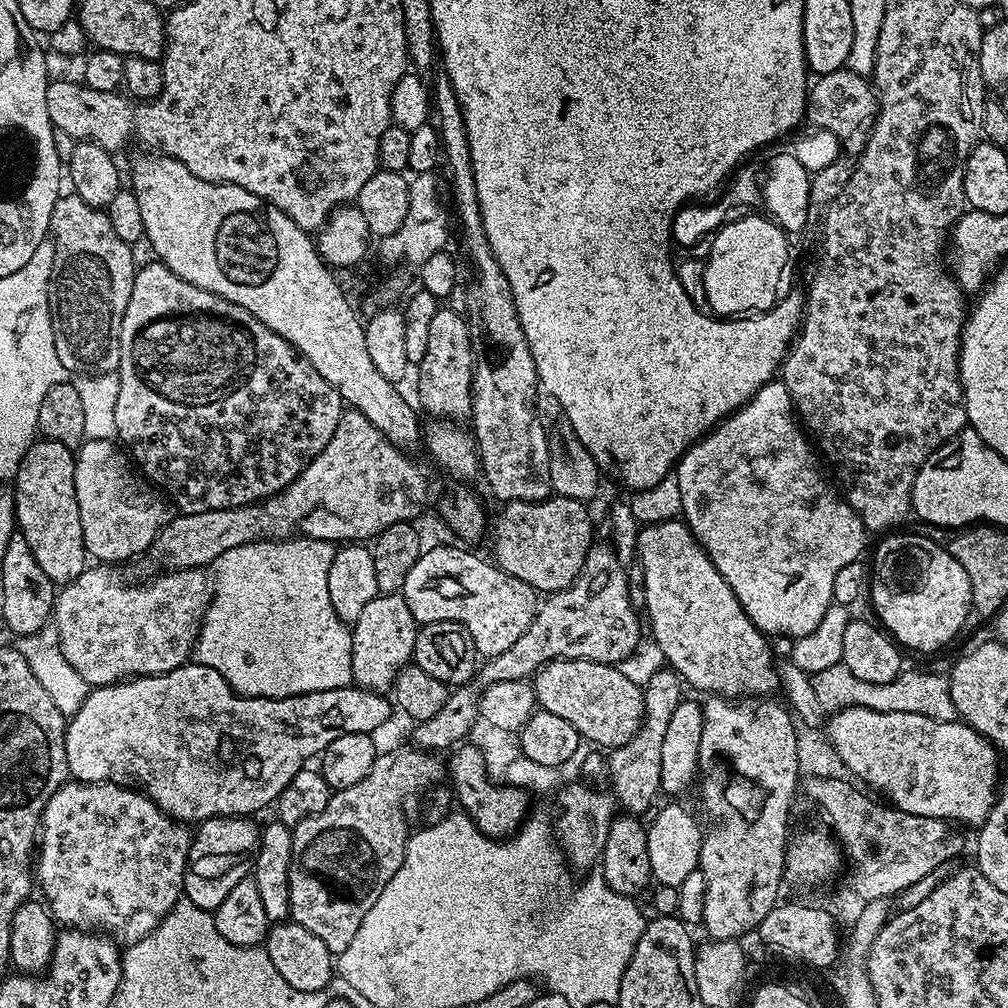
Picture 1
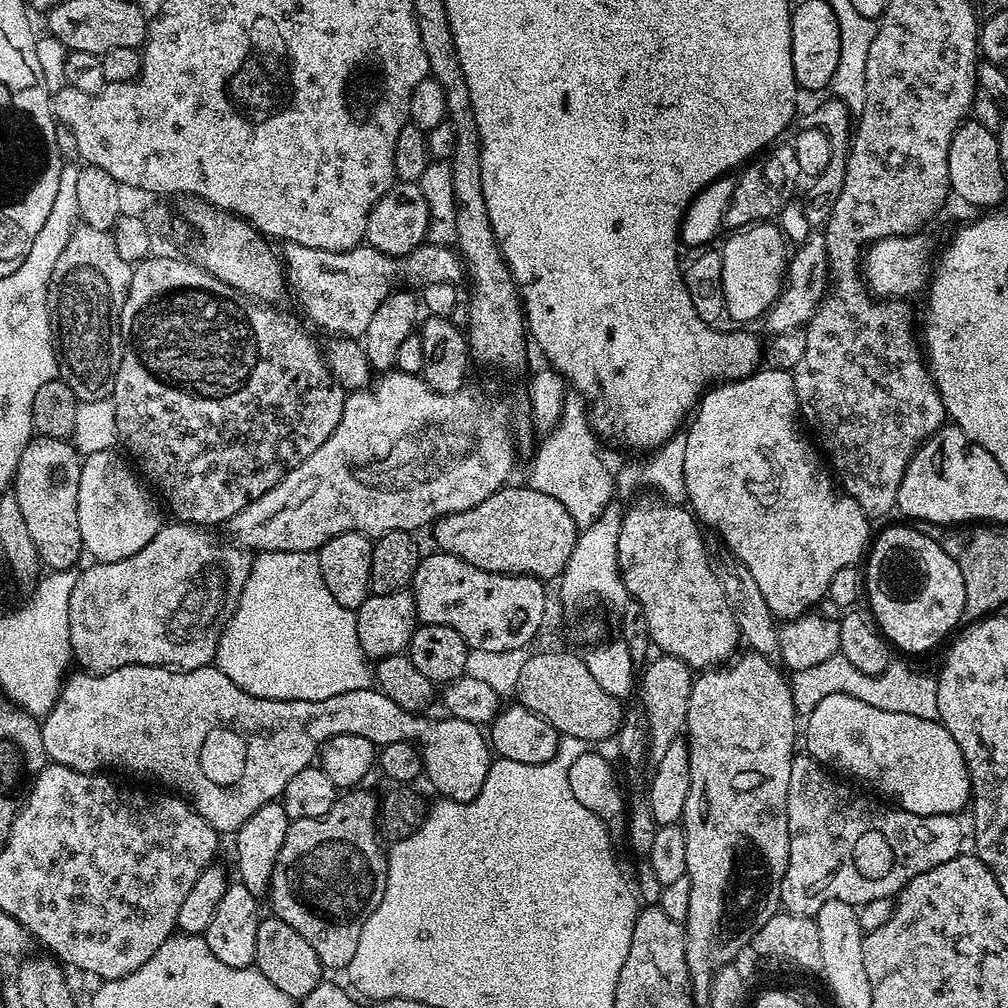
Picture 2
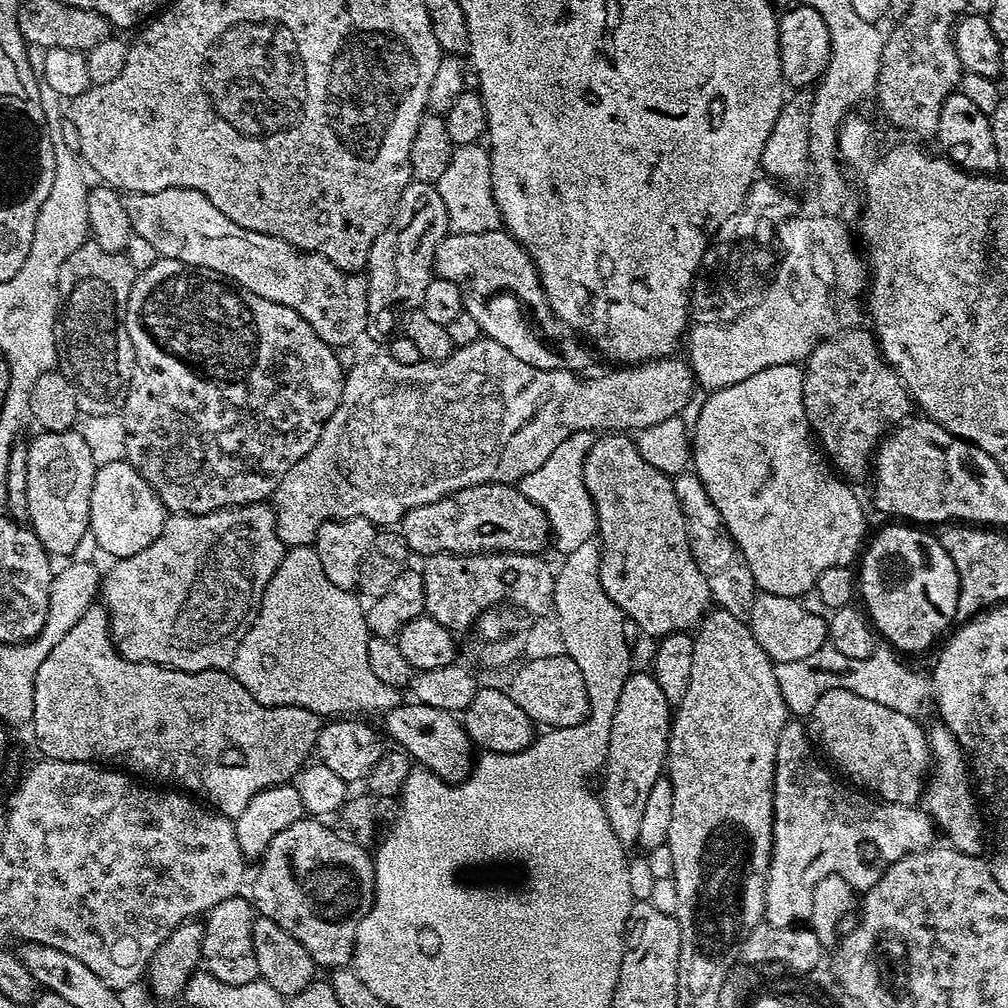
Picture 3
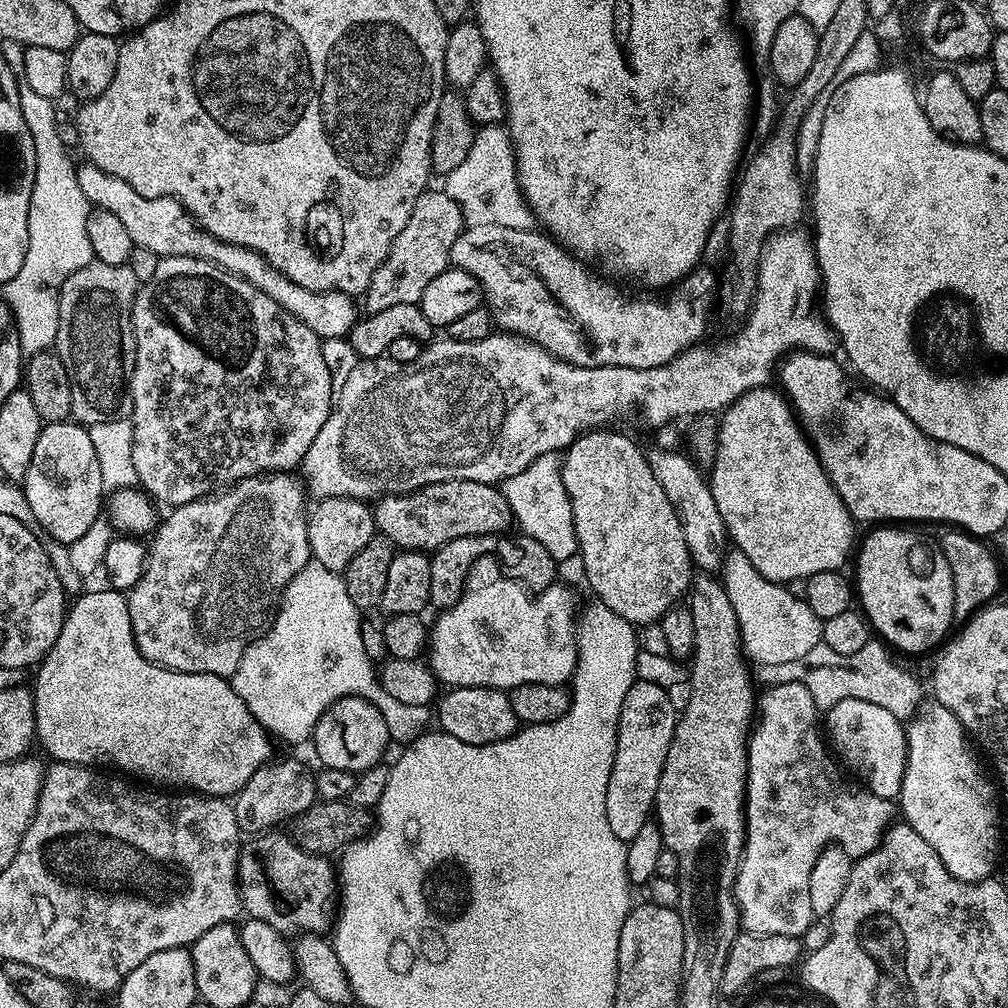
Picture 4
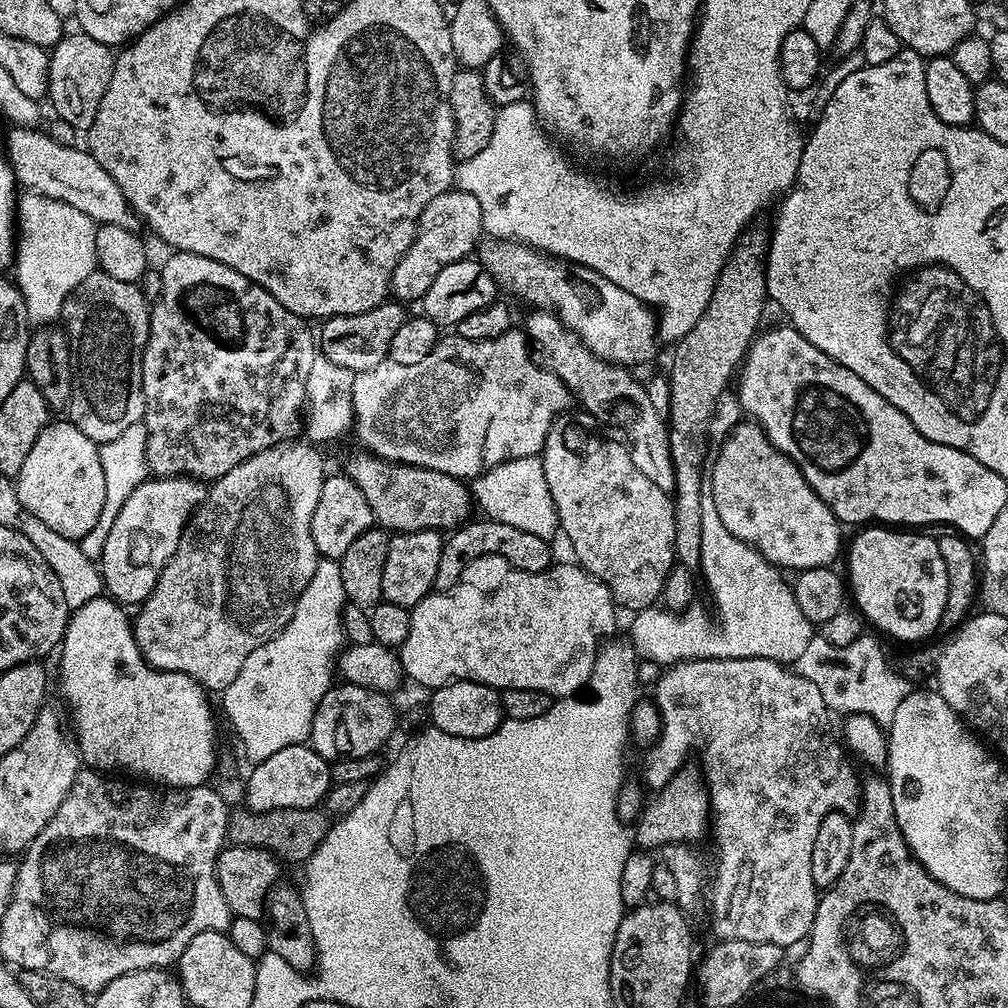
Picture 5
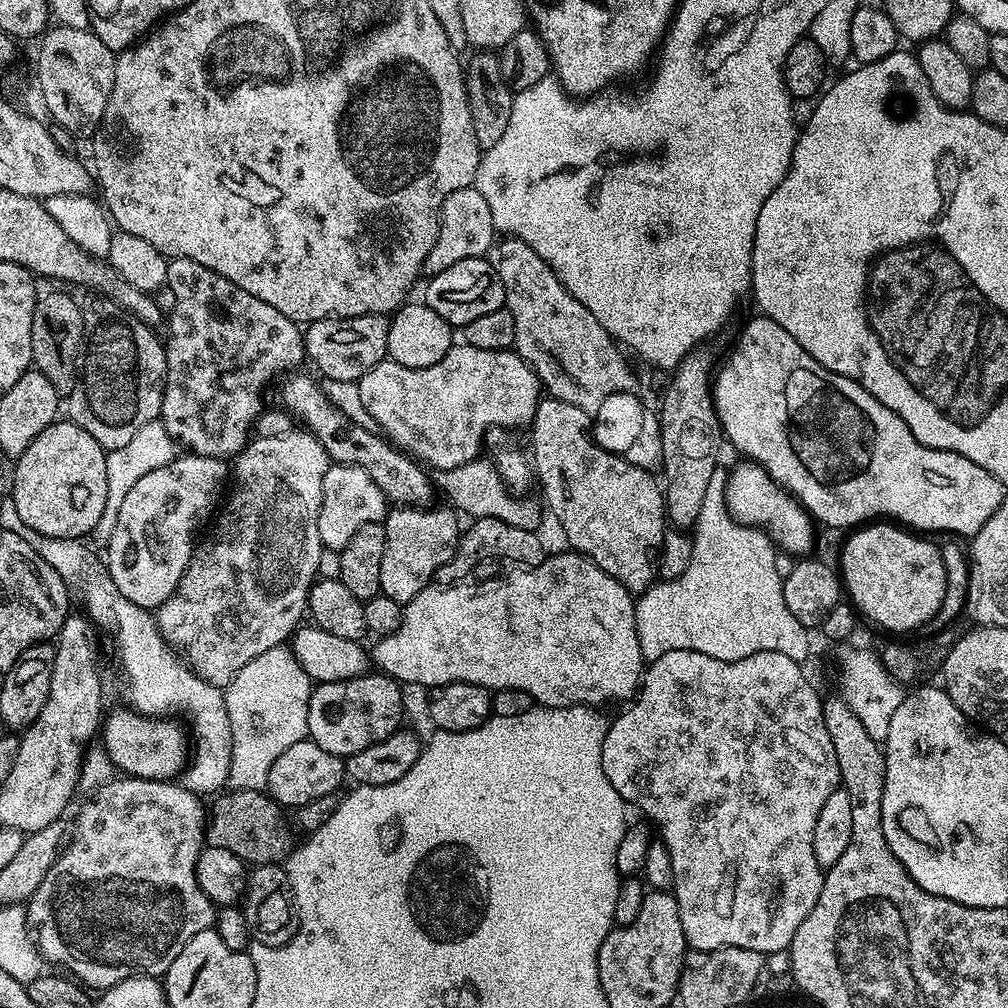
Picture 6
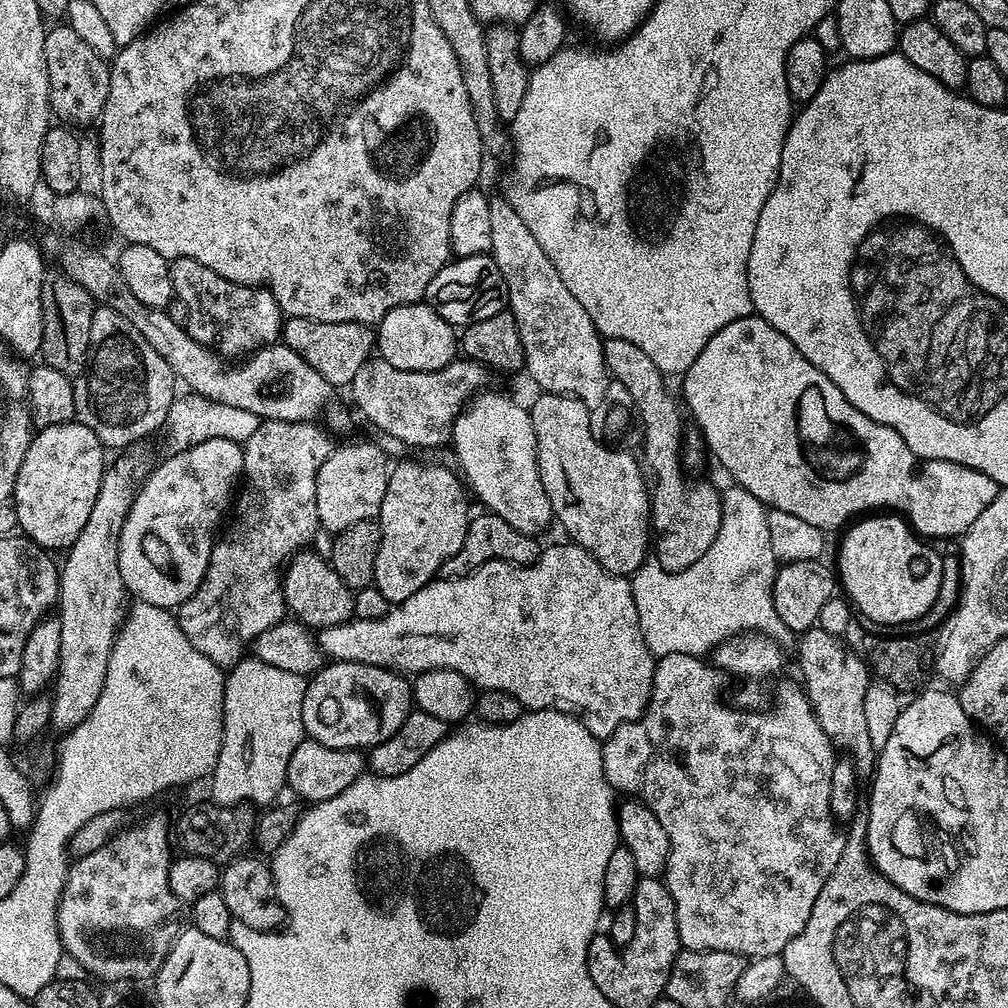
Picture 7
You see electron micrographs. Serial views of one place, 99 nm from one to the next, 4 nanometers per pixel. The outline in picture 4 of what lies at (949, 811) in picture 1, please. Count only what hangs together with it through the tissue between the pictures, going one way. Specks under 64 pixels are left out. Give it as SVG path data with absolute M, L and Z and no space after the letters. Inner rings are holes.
M846 698L826 712L826 736L843 767L863 787L883 800L899 797L908 761L908 734L900 718L872 702Z

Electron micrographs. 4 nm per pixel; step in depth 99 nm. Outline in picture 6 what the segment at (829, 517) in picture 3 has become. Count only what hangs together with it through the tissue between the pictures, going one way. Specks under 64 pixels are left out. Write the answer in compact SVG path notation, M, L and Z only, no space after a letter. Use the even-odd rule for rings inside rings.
M740 462L728 473L727 506L728 512L736 520L742 521L755 528L763 528L768 533L773 544L793 557L804 558L809 555L812 543L816 540L814 521L801 504L796 501L786 489L775 484L766 474L766 470L760 464Z

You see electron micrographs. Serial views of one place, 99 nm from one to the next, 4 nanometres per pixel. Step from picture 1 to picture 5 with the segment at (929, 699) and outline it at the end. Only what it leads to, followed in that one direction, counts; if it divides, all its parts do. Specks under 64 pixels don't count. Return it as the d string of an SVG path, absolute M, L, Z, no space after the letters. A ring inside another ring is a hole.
M819 634L813 635L805 653L796 660L794 670L818 687L831 713L866 714L884 728L892 724L895 711L912 691L911 683L886 662L879 642L871 634L862 635L857 642L844 647L831 646Z

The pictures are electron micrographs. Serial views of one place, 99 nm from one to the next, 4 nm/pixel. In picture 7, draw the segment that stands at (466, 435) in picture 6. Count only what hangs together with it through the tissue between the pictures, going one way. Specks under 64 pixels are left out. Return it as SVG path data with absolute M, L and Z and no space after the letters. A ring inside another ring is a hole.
M373 358L363 364L358 374L354 374L350 391L361 414L373 420L379 431L394 434L394 438L400 438L413 449L436 448L451 441L456 417L465 409L470 398L487 385L484 383L488 376L489 369L467 358L451 360L442 366L442 370L429 372L398 370L398 366L390 366L390 362Z

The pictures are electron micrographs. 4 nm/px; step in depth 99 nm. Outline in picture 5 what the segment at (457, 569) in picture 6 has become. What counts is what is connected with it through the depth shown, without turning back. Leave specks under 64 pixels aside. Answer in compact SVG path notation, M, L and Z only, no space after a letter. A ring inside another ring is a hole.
M489 518L481 519L473 519L471 522L461 524L445 539L442 558L438 558L438 574L435 583L437 589L451 590L462 578L466 566L474 562L474 558L501 556L504 559L501 561L507 562L513 568L520 568L523 572L541 572L552 567L554 563L550 546L552 544L547 539Z

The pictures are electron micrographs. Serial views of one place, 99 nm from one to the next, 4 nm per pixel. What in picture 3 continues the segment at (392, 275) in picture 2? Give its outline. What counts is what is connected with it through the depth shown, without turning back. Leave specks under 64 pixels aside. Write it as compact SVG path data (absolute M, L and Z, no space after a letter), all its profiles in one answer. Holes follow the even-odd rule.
M167 188L157 192L133 192L125 195L123 201L124 208L128 212L128 217L132 223L133 233L146 238L154 246L160 258L177 260L190 266L214 270L214 274L222 274L240 288L245 288L254 294L258 294L258 298L266 298L270 302L278 302L278 306L290 306L290 310L294 310L302 318L306 318L306 322L310 322L314 334L318 334L318 338L322 338L322 342L331 344L337 350L343 350L347 344L354 343L360 335L362 337L365 335L368 327L368 281L360 272L343 272L341 268L334 266L334 262L330 262L326 257L320 255L319 252L302 252L300 249L295 248L293 244L287 244L284 240L278 239L277 236L246 230L242 226L238 226L238 222L230 222L230 218L226 218L226 214L222 214L222 210L218 210L218 206L214 206L214 202L210 202L210 198L206 198L206 194L202 194L193 188ZM497 230L482 234L452 232L444 236L442 242L438 242L438 250L434 250L432 271L439 279L454 282L458 286L458 290L462 290L464 311L477 320L481 333L487 339L498 342L498 346L506 346L506 350L510 350L510 354L514 354L514 358L526 362L526 366L534 366L538 370L554 370L555 368L564 368L565 365L569 369L580 370L580 367L583 366L584 356L582 353L568 352L564 356L564 362L563 358L542 337L536 336L535 330L532 329L532 324L528 321L527 314L524 313L523 302L512 292L539 293L541 291L540 278L536 275L536 267L528 251L508 231Z

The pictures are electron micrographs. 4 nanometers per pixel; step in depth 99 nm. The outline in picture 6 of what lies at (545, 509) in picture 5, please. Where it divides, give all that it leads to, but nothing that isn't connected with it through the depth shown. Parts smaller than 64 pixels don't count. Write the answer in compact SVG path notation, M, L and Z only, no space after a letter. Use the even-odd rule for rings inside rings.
M477 458L462 466L443 468L431 473L435 487L446 494L448 501L459 512L471 519L482 517L498 518L512 526L535 531L540 522L540 510L536 503L528 498L517 498L512 495L495 465L488 459Z

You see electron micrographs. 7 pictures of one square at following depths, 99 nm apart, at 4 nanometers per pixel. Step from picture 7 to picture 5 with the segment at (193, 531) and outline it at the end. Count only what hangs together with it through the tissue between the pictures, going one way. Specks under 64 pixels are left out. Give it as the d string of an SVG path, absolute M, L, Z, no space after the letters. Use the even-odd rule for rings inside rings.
M157 476L144 480L126 498L98 561L107 595L121 605L139 606L154 590L166 562L178 550L184 528L204 500L206 488L199 480Z

